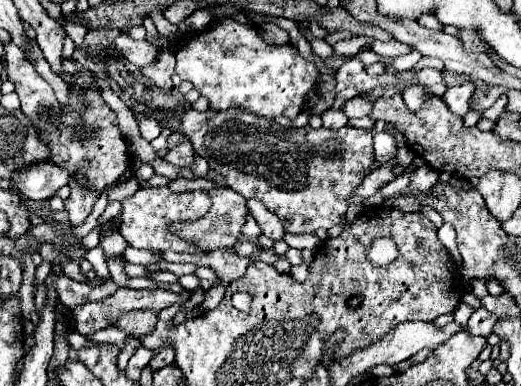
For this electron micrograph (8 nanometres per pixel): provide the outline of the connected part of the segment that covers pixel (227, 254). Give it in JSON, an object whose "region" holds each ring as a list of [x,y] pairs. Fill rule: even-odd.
{"region":[[[222,248],[222,250],[212,250],[204,254],[183,254],[167,250],[161,254],[161,257],[173,263],[192,263],[198,266],[210,266],[216,270],[218,278],[222,280],[238,280],[244,276],[244,270],[248,268],[250,260],[238,256],[232,248]]]}

